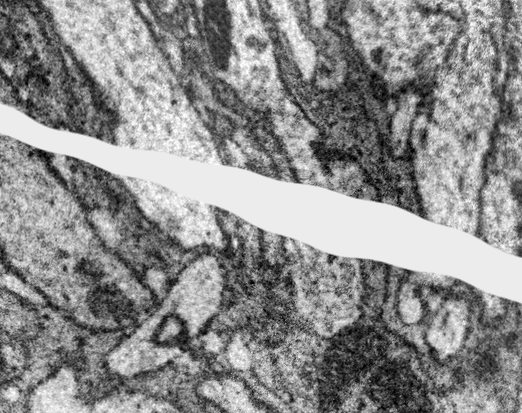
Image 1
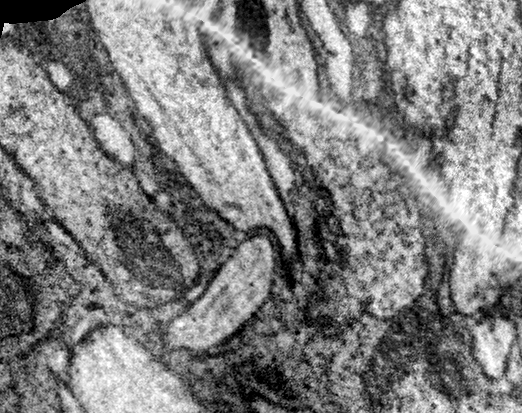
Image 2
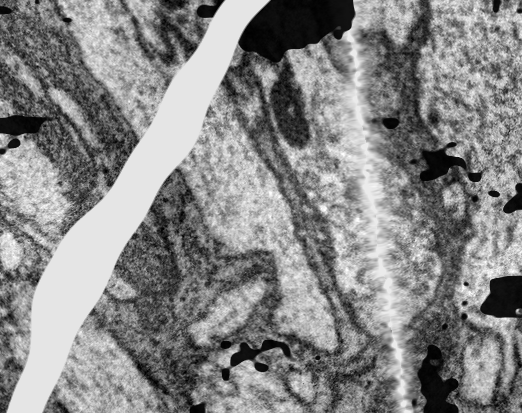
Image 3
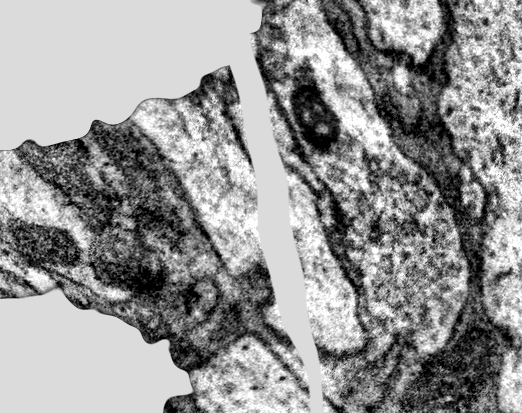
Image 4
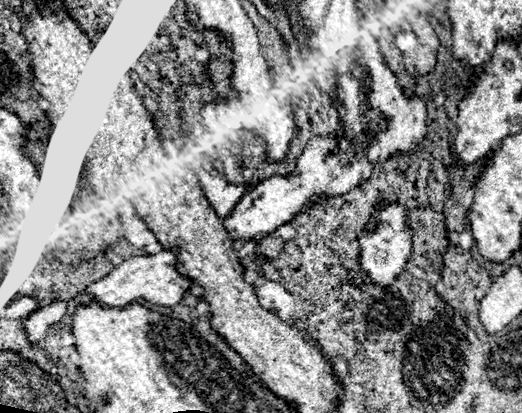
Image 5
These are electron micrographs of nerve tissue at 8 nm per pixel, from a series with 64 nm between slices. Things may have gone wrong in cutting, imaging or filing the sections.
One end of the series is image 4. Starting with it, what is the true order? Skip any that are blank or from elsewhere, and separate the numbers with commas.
4, 3, 2, 1, 5

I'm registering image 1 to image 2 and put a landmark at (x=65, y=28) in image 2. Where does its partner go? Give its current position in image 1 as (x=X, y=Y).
(x=14, y=16)

